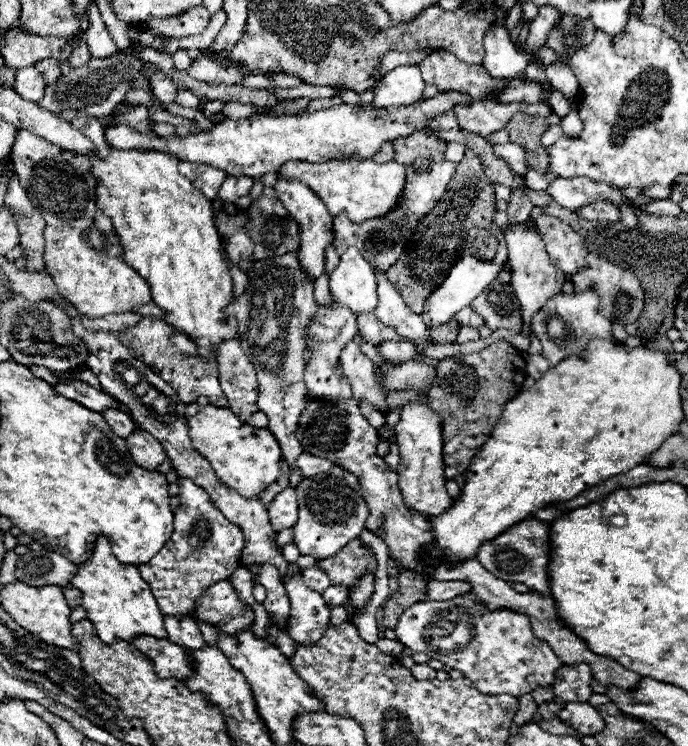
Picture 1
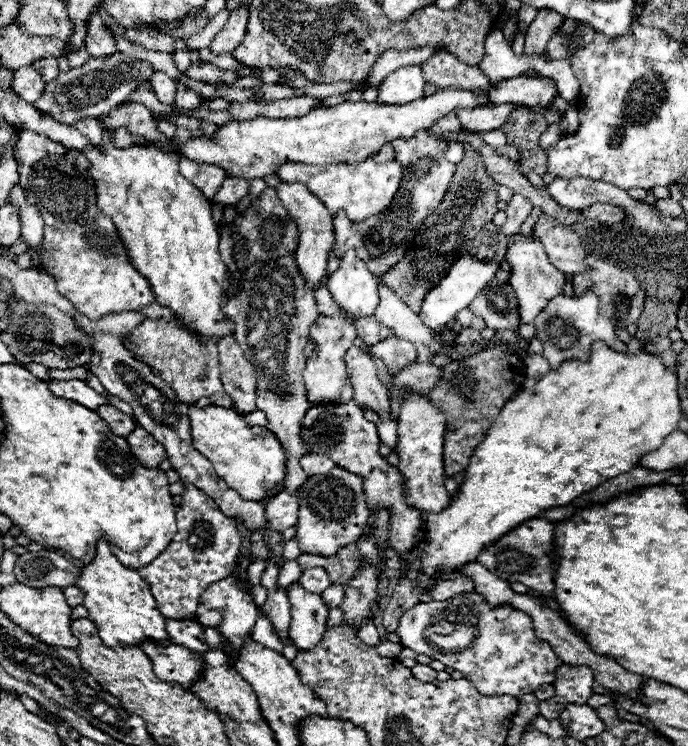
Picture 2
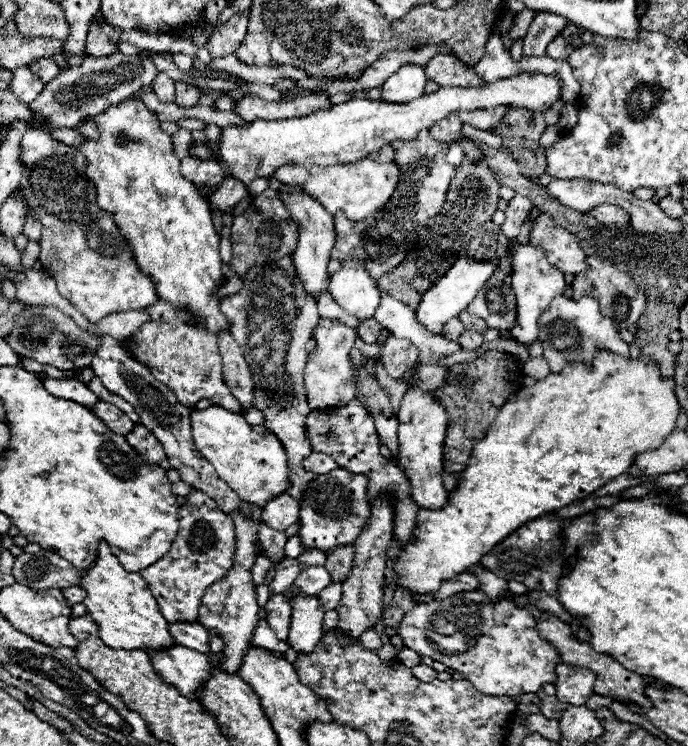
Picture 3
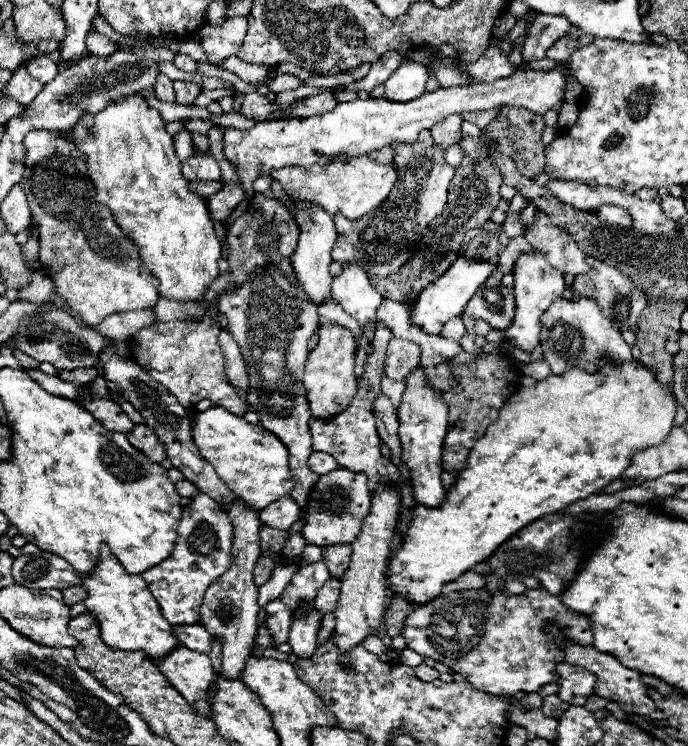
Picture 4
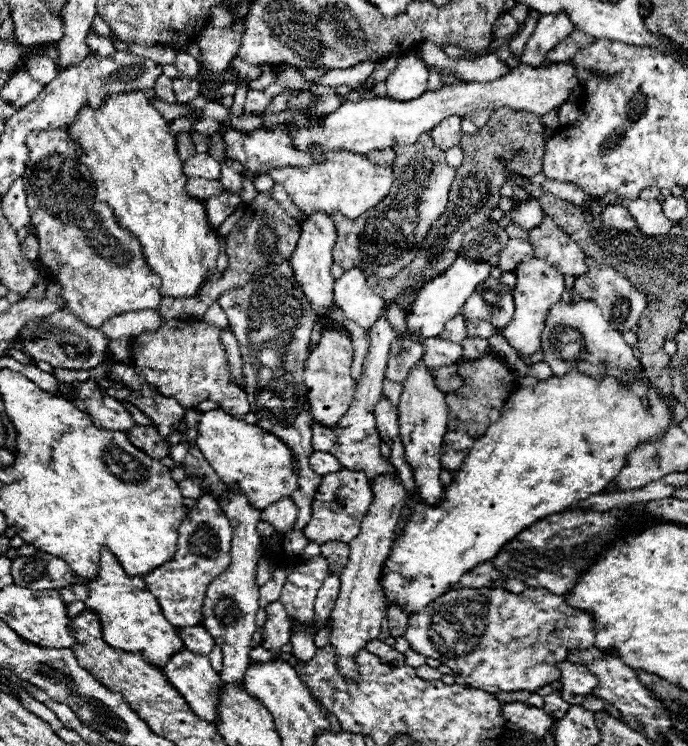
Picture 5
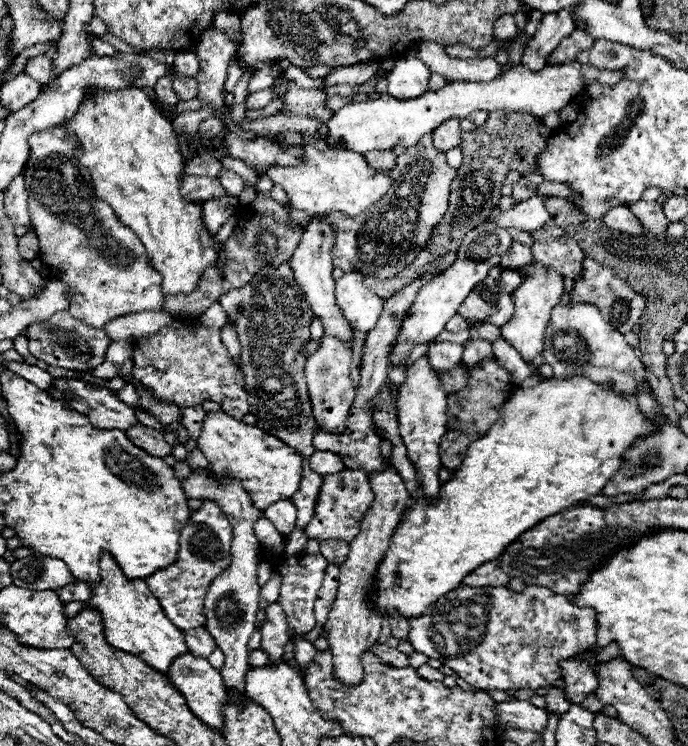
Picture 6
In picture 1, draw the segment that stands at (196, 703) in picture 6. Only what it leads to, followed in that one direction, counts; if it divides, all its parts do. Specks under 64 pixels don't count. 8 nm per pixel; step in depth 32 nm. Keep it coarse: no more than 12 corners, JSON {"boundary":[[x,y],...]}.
{"boundary":[[136,636],[132,646],[152,660],[160,678],[184,680],[186,650],[166,638]]}

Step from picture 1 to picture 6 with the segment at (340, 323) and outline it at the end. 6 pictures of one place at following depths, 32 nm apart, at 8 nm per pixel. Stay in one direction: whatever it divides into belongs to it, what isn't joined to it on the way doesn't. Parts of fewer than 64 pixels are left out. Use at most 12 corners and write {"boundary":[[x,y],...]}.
{"boundary":[[322,336],[306,360],[312,414],[344,430],[354,402],[352,348]]}

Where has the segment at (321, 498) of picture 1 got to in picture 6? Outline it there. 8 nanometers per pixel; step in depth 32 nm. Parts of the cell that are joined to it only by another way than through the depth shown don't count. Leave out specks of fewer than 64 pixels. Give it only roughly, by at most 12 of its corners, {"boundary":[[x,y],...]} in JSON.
{"boundary":[[364,470],[322,480],[310,540],[350,542],[374,500]]}

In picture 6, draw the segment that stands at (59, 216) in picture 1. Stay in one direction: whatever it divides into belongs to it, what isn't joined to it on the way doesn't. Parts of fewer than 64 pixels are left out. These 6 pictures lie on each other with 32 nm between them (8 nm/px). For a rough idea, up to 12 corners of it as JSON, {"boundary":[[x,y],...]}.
{"boundary":[[62,126],[28,138],[40,260],[92,328],[158,312],[162,276]]}

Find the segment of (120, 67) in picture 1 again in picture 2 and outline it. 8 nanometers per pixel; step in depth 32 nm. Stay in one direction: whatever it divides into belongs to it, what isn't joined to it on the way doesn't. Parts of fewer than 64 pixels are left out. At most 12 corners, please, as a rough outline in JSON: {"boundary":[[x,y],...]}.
{"boundary":[[126,54],[90,58],[34,102],[58,122],[106,116],[154,68]]}

